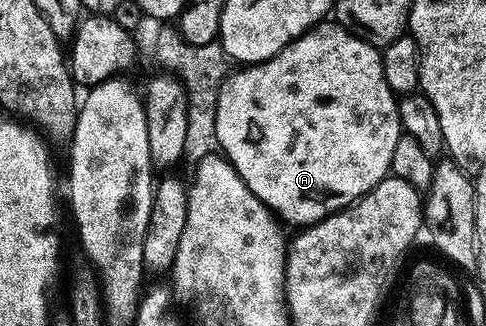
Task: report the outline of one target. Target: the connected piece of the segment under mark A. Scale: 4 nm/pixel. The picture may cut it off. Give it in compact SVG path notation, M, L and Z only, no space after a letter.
M322 21L307 33L300 35L291 45L284 47L275 57L262 63L242 66L234 75L232 72L226 78L224 85L219 89L219 101L215 109L217 145L229 160L229 164L239 173L239 177L243 177L247 189L251 189L251 193L255 193L255 197L259 197L259 201L263 201L263 205L267 205L278 220L286 224L301 223L297 225L318 223L320 219L325 219L336 211L342 211L343 208L362 199L372 187L379 185L379 181L383 181L390 174L389 166L391 157L395 154L395 144L403 134L397 101L398 96L394 95L393 90L387 85L387 77L383 77L381 51L366 39L360 39L342 27L340 23Z

